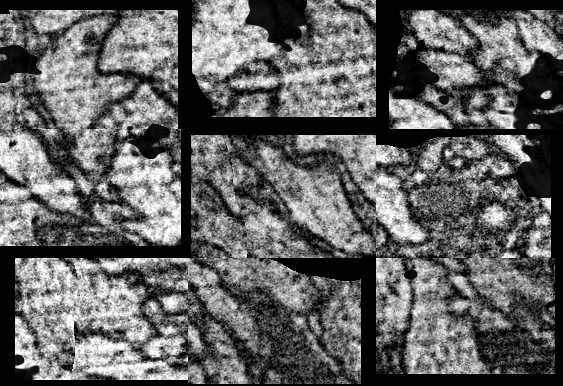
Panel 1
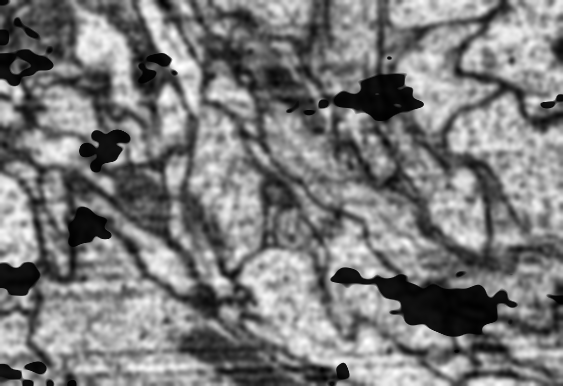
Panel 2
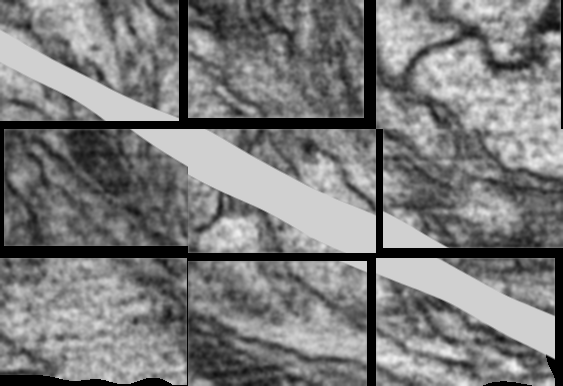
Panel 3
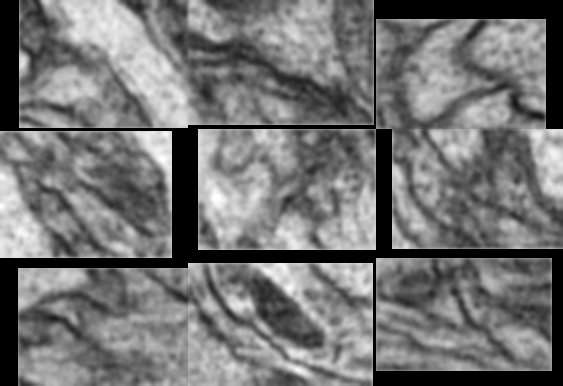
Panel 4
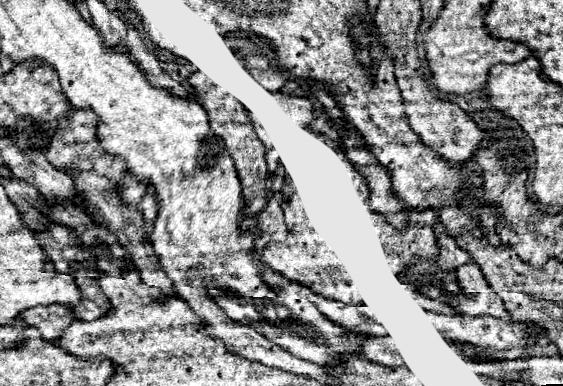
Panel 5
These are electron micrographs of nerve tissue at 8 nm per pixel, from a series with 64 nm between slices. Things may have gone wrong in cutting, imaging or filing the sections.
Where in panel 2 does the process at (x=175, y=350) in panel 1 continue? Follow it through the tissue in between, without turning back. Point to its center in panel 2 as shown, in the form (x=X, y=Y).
(x=456, y=365)

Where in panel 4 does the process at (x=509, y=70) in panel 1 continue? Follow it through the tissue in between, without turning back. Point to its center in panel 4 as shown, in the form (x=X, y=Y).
(x=88, y=91)

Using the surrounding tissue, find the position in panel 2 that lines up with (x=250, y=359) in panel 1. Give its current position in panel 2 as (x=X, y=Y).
(x=231, y=71)

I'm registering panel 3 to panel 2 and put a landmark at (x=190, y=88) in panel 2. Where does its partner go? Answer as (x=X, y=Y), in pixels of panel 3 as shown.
(x=144, y=31)

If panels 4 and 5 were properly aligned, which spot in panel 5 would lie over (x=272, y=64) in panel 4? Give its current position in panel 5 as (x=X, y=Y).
(x=269, y=57)

